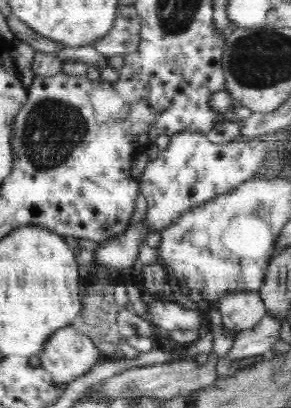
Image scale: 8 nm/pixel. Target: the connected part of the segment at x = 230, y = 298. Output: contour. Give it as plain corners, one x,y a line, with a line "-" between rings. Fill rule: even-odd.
256,291
222,294
218,301
223,328
227,330
253,329
265,315
264,301

